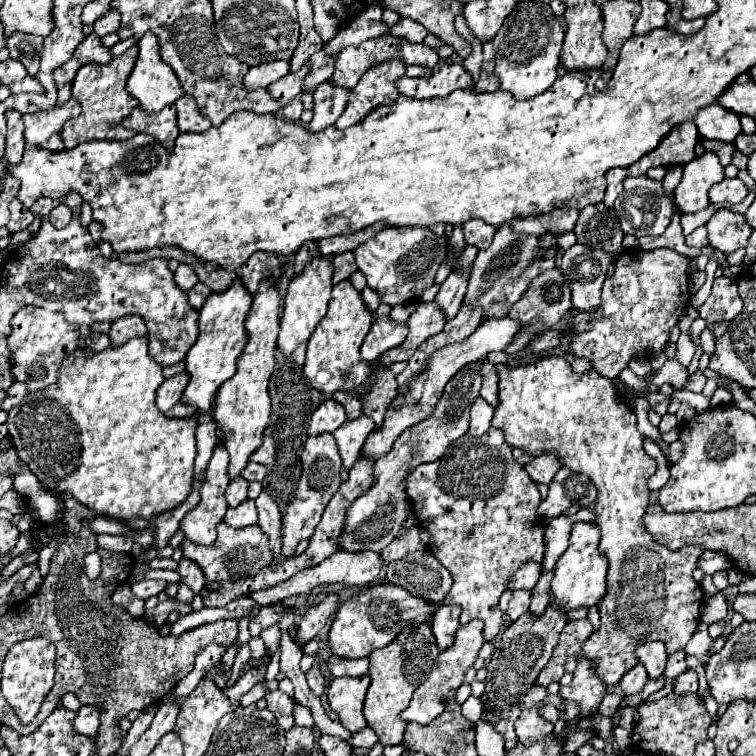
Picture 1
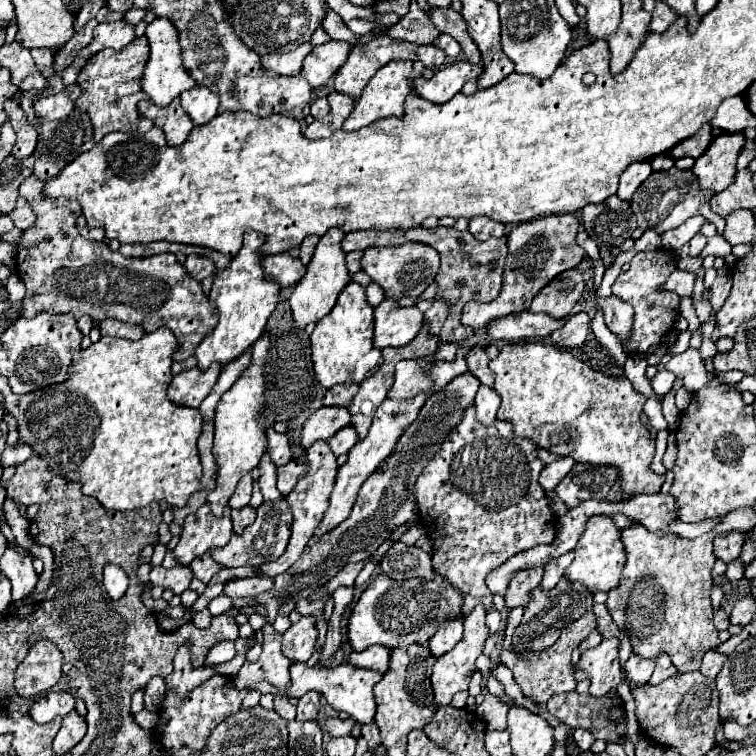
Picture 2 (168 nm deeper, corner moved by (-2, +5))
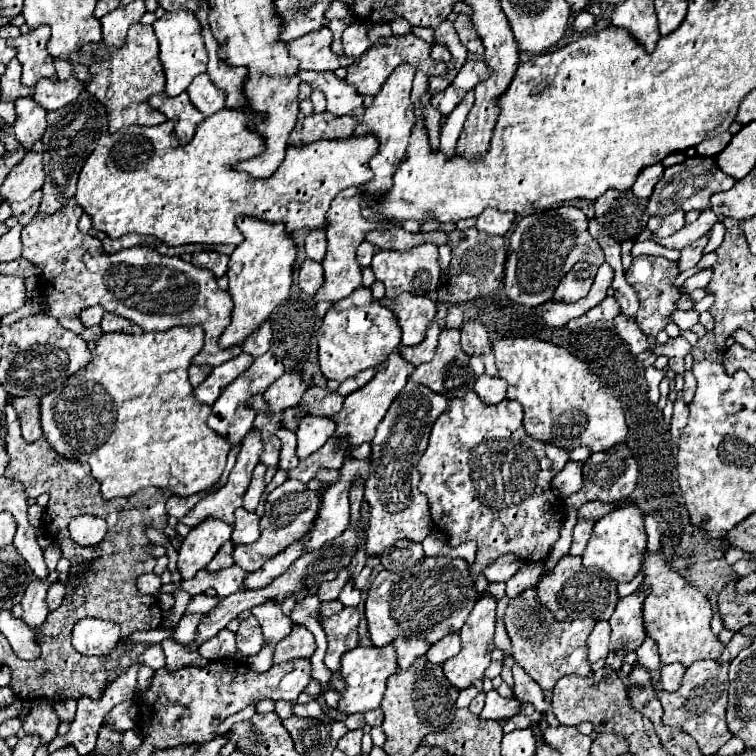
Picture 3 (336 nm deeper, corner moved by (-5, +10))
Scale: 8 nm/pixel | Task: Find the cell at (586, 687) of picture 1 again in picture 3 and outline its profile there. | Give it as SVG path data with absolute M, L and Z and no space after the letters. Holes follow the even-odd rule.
M630 594L626 598L620 598L610 618L610 644L614 644L614 650L606 656L606 664L614 672L620 670L624 656L636 650L646 638L646 630L642 624L642 602L644 594Z

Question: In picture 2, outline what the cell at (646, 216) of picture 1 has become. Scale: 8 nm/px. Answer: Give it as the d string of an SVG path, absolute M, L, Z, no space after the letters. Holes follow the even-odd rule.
M667 169L667 171L653 171L649 179L639 187L639 191L631 199L631 209L637 217L637 223L641 229L655 229L657 233L665 233L669 229L679 227L689 217L703 215L711 223L719 223L721 219L709 209L709 197L713 197L715 191L705 191L699 187L697 177L691 169Z

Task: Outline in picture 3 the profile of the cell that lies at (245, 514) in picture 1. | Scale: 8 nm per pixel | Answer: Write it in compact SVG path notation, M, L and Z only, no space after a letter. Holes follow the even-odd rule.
M244 508L236 510L236 522L234 522L234 532L232 532L232 542L234 544L252 544L260 536L258 528L258 516L256 512L248 512Z

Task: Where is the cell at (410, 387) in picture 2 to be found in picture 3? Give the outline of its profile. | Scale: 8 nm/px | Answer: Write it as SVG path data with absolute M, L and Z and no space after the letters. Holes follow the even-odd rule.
M442 330L440 346L428 364L416 366L408 380L444 394L448 400L462 398L474 386L474 372L466 364L468 354L460 346L460 330Z

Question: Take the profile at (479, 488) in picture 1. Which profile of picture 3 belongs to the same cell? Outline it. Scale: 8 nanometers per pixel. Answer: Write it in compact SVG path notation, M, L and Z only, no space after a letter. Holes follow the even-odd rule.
M476 392L450 402L448 410L434 422L428 448L424 450L418 472L420 492L428 496L434 528L448 538L448 546L456 548L464 542L476 542L476 560L468 566L470 578L476 578L502 554L516 554L522 560L540 562L548 556L554 542L560 538L564 504L552 494L550 480L556 470L568 462L568 452L552 444L530 438L522 426L522 406L514 400L500 404L484 404Z

